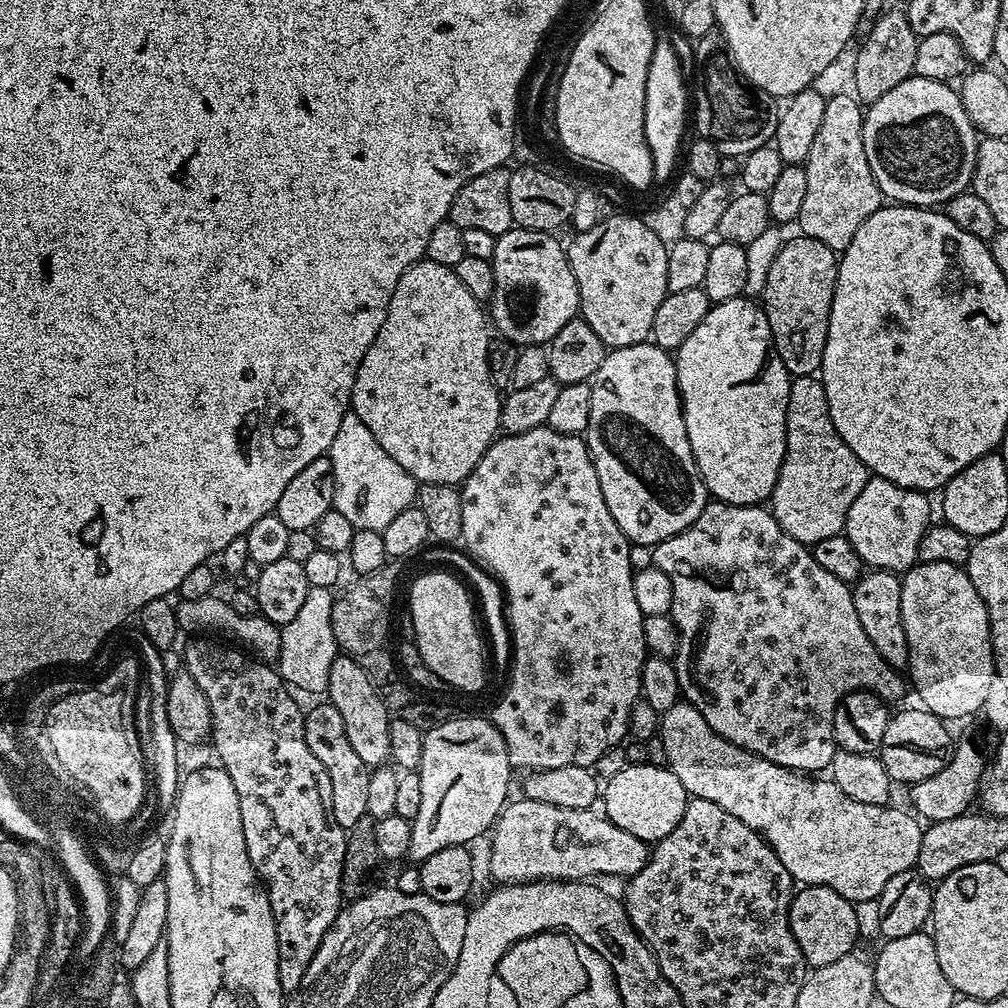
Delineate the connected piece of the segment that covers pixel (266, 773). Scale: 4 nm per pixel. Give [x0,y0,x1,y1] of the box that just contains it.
[183,639,348,994]

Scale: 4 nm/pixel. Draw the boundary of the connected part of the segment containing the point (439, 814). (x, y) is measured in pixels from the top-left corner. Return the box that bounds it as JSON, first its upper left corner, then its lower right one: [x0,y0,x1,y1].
[407,716,514,862]

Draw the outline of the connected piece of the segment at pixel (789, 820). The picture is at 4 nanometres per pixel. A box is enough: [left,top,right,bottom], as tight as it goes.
[658,702,923,905]

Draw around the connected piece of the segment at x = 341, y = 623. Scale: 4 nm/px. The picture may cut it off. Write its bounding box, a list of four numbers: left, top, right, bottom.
[332,559,401,652]

